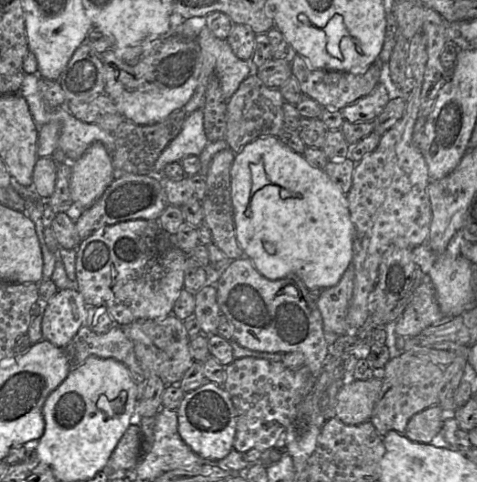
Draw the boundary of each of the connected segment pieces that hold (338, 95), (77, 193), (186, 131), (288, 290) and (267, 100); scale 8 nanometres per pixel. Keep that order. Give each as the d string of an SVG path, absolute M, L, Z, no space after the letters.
M298 54L291 62L292 74L299 82L301 91L307 97L319 103L323 109L341 111L344 107L368 95L380 82L381 70L372 64L364 73L351 73L342 71L329 71L313 68Z
M101 142L92 143L71 164L70 192L73 211L83 212L100 199L115 179L111 155Z
M197 109L186 115L186 119L182 125L179 134L166 146L158 157L154 167L152 175L164 176L163 169L166 165L172 162L181 162L187 156L199 156L206 145L208 144L208 139L206 137L203 125L203 109Z
M243 256L231 261L215 286L220 312L234 325L233 339L240 346L259 352L300 352L315 382L328 354L328 344L320 311L300 278L267 279Z
M254 73L239 85L227 101L225 140L229 148L238 153L248 143L259 137L277 136L284 127L283 104L285 100L277 88L267 87Z

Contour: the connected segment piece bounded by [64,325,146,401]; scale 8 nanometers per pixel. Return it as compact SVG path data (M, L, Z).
M83 325L64 348L64 352L71 370L90 356L122 362L129 369L137 386L137 401L141 400L146 385L146 373L138 362L134 345L124 333L123 327L113 325L108 332L98 334Z

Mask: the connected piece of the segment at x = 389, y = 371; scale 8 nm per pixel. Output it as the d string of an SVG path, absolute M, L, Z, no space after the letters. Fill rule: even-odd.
M402 353L392 357L382 368L382 387L376 399L370 422L384 437L389 431L404 433L407 423L417 413L438 405L443 388L444 367L421 359L413 354Z

